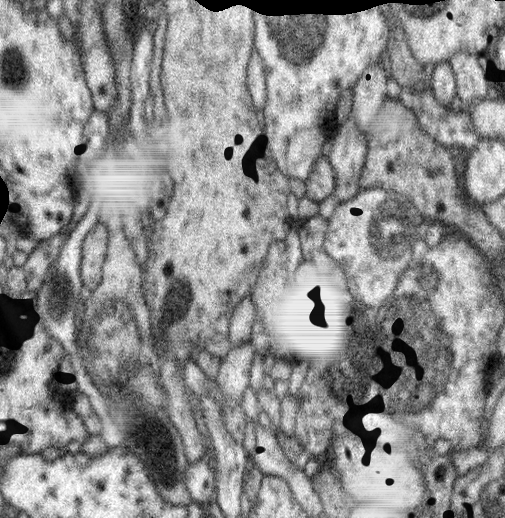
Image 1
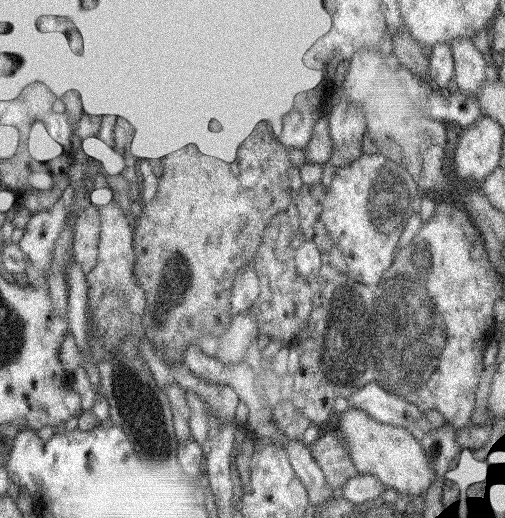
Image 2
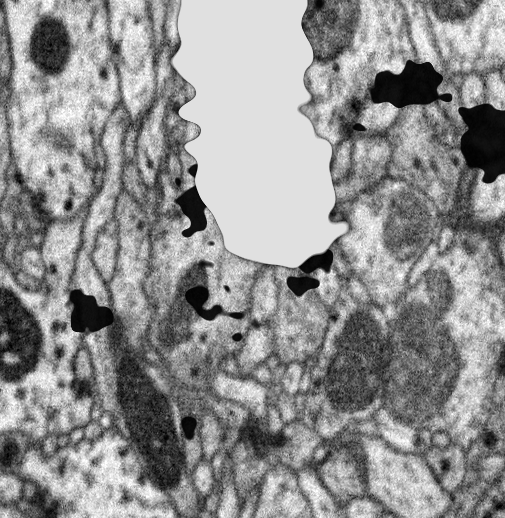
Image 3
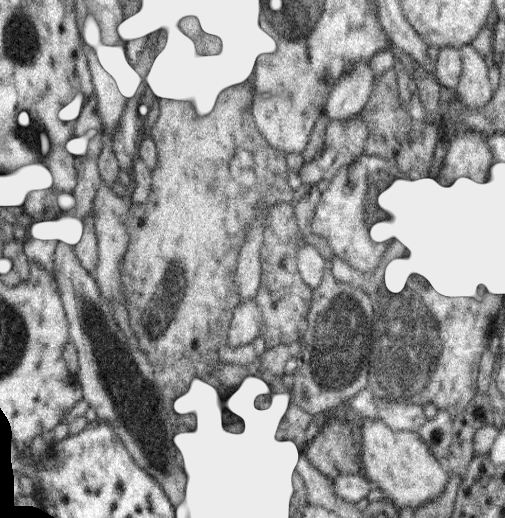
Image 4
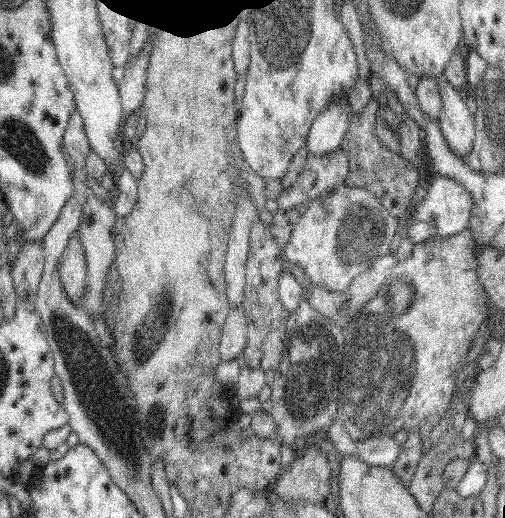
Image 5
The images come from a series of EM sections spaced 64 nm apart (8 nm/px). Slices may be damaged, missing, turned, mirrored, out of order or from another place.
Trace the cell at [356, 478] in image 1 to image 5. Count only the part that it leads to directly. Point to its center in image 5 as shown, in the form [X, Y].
[381, 511]

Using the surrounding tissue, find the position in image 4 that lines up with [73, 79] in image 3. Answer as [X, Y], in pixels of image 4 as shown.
[46, 72]

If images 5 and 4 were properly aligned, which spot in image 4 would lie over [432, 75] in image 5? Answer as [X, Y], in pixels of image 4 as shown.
[457, 44]

